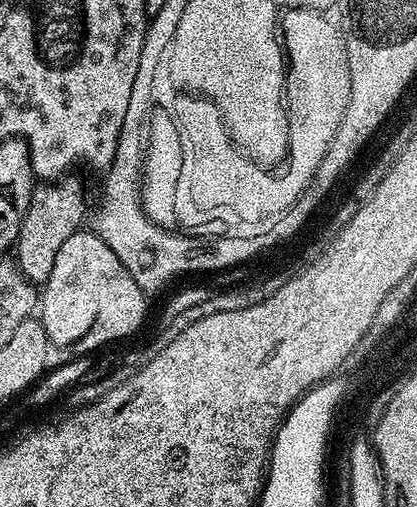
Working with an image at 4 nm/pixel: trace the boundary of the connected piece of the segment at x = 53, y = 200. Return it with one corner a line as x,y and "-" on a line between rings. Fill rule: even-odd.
67,174
61,180
42,182
35,187
16,241
18,269
35,286
45,285
48,274
52,274
52,262
56,262
60,246
64,246
65,240
72,238
72,234
83,227
85,216
87,219
86,188
78,174

